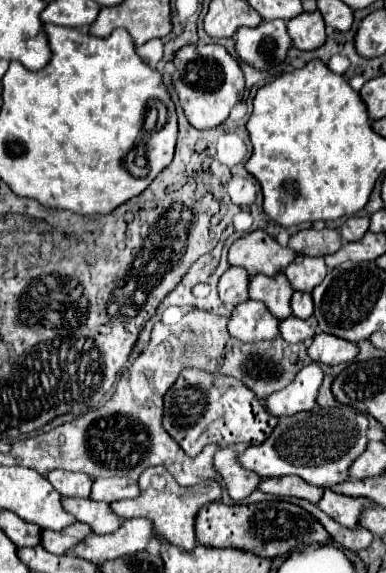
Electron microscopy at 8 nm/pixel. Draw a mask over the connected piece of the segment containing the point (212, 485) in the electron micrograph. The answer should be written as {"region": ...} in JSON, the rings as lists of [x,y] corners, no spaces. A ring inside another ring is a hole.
{"region":[[[164,467],[146,469],[140,475],[140,479],[138,479],[138,487],[140,487],[140,495],[138,497],[110,503],[112,511],[120,519],[134,519],[134,517],[150,519],[152,525],[154,525],[154,537],[160,537],[166,543],[182,547],[182,549],[188,549],[188,551],[196,545],[196,539],[194,539],[194,515],[196,515],[196,511],[202,505],[206,505],[210,501],[216,501],[220,497],[220,491],[222,491],[220,483],[216,483],[216,481],[204,481],[204,483],[198,483],[196,487],[180,487],[172,479],[172,475],[168,475],[168,471],[164,471]],[[154,475],[162,475],[166,479],[164,489],[154,489],[152,487],[152,477]]]}

